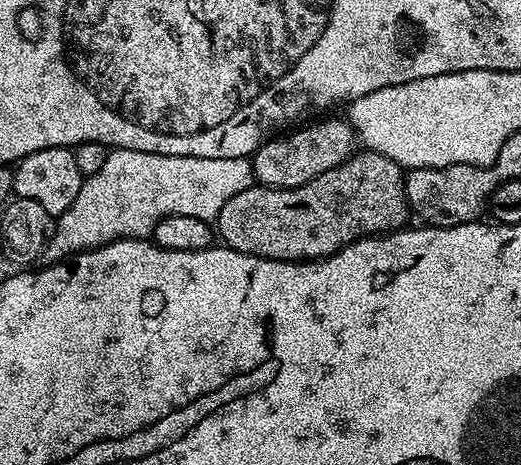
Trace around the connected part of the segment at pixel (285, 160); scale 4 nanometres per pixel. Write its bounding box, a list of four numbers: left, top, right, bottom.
[252,117,356,188]

